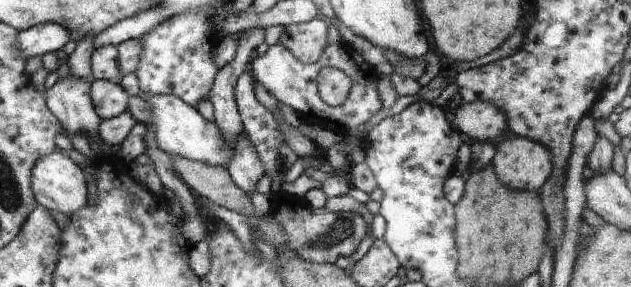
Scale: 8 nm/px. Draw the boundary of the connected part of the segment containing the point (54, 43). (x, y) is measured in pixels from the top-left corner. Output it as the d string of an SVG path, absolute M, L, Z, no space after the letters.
M55 23L34 26L21 33L19 47L25 58L42 57L46 53L58 52L70 41L70 32Z

